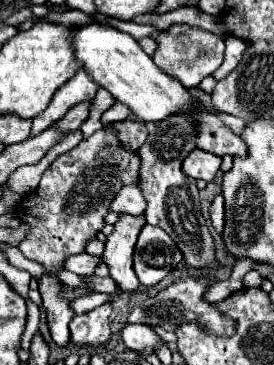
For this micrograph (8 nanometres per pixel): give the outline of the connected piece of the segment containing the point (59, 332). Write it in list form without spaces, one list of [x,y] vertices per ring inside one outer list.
[[[106,126],[82,140],[70,152],[60,154],[42,174],[38,188],[26,194],[16,210],[20,222],[28,226],[28,234],[18,244],[18,250],[46,270],[36,280],[46,308],[50,334],[58,346],[68,344],[68,324],[74,318],[74,310],[70,308],[70,300],[66,298],[56,272],[64,270],[66,258],[84,252],[88,240],[96,238],[96,234],[106,226],[104,218],[110,212],[112,198],[116,198],[124,186],[138,184],[138,170],[138,152],[126,148],[120,142],[118,132]]]

